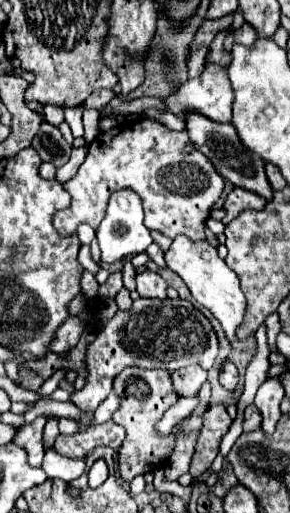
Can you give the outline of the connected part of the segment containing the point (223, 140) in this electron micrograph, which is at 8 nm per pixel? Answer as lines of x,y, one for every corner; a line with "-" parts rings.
185,111
183,121
187,125
187,133
189,133
191,143
197,147
197,151
201,151
215,165
219,175
229,179
235,187
243,187
247,191
259,193
265,199
273,197
273,189
271,189
267,175
263,171
263,167
265,167
263,159
257,153
245,149
245,145
241,143
239,135
231,123
215,123
197,111

